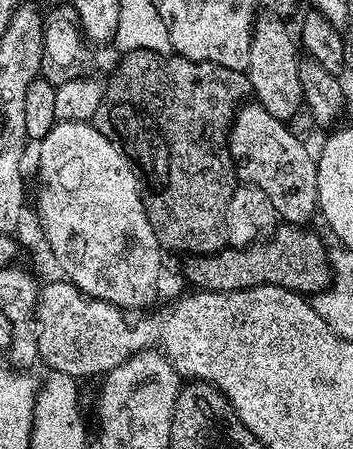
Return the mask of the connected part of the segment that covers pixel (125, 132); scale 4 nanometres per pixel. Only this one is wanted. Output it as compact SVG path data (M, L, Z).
M137 49L122 58L111 80L106 80L93 124L105 137L117 140L123 154L137 165L146 186L151 186L151 191L143 191L143 204L160 248L167 253L183 251L184 256L213 255L227 243L226 209L237 186L237 167L225 140L237 108L252 98L248 76L216 63L198 63L178 53L162 55Z

